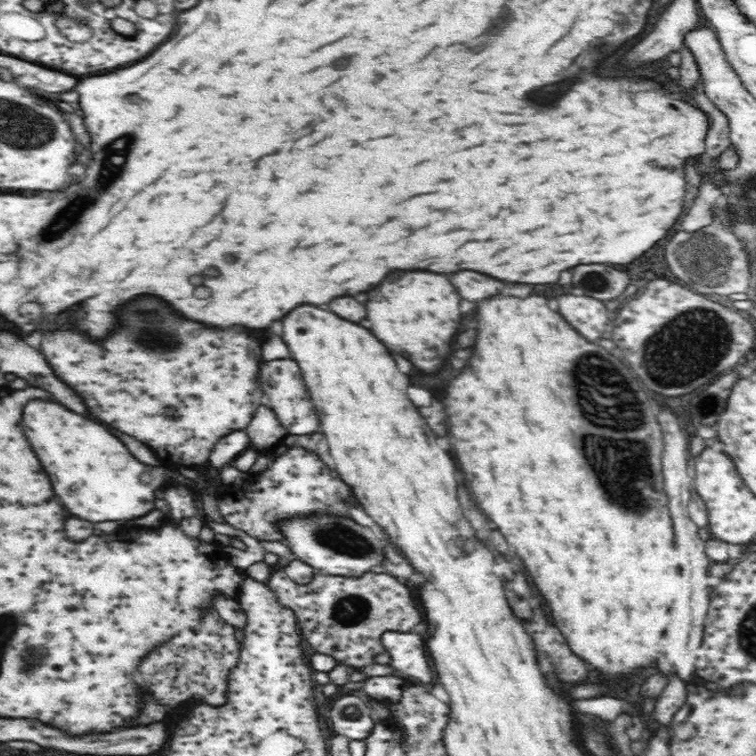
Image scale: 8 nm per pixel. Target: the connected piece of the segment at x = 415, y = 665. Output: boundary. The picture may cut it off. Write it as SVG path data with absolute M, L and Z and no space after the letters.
M388 631L382 634L384 652L390 654L390 668L397 677L411 677L420 683L430 683L432 667L426 658L424 640L420 634Z

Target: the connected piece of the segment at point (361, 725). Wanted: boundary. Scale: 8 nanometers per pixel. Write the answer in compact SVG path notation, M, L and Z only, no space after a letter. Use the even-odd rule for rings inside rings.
M358 696L338 698L332 706L330 720L332 720L332 730L338 735L348 737L352 743L363 743L372 732L370 707L364 704ZM348 706L354 706L358 712L354 714L344 712Z

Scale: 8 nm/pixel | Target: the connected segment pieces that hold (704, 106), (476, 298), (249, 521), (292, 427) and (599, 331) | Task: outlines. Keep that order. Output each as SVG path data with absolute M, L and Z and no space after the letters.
M698 82L696 90L692 94L696 96L694 100L696 100L698 108L708 112L708 116L710 116L710 130L708 130L708 136L706 136L706 154L710 154L710 156L706 156L702 160L704 164L708 164L714 156L725 151L726 147L731 144L730 125L727 122L726 114L723 114L722 110L705 95L701 82Z
M460 272L456 276L450 276L450 280L468 302L482 302L482 298L490 298L490 294L504 294L510 290L510 284L476 272Z
M292 448L288 454L280 456L266 474L254 484L254 492L246 492L244 502L234 498L222 498L218 503L220 513L226 522L234 528L240 528L254 538L281 540L279 530L275 528L276 512L278 516L294 516L308 513L328 512L344 514L346 508L342 500L348 496L348 486L342 480L334 480L324 462L318 460L312 452Z
M272 360L264 364L260 372L260 382L262 382L264 392L270 396L270 406L274 408L282 426L290 434L312 434L320 429L318 415L314 412L310 398L306 398L306 386L302 386L302 378L298 378L298 366L294 366L294 362Z
M560 296L558 298L560 314L578 330L586 340L596 340L606 332L608 308L594 298L586 296Z

